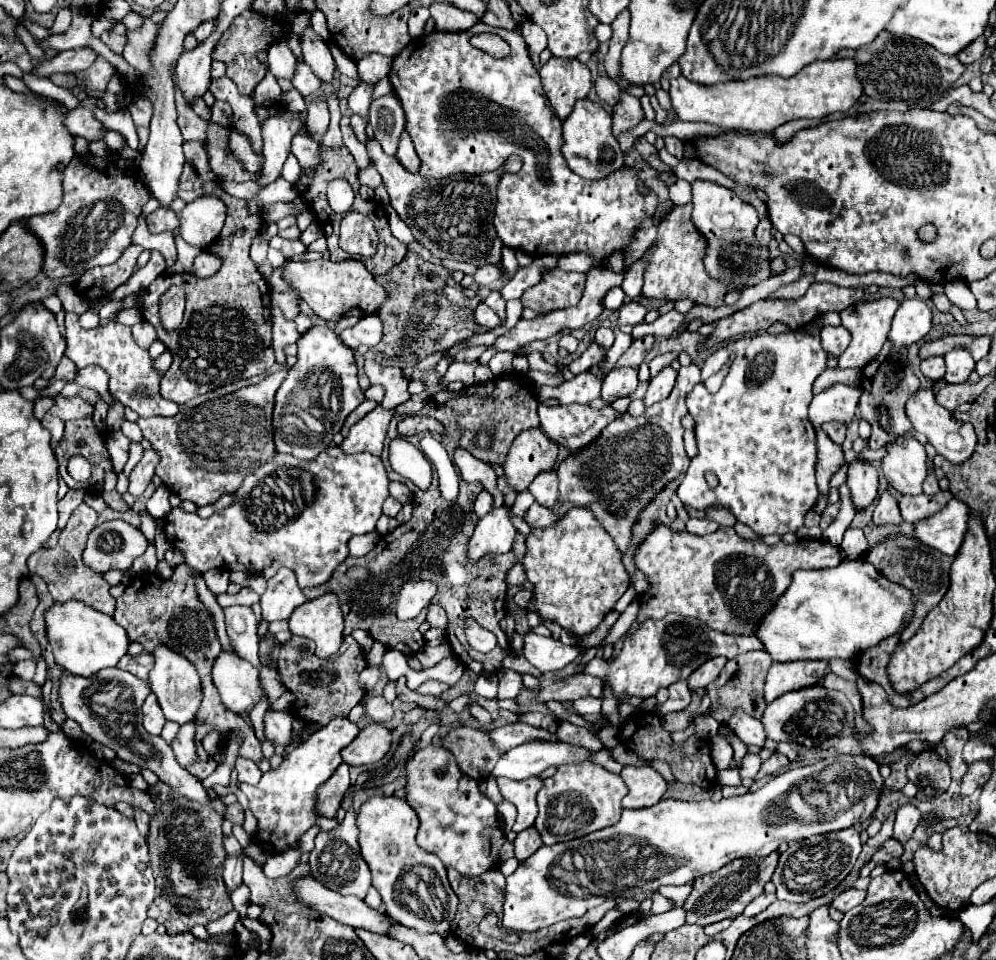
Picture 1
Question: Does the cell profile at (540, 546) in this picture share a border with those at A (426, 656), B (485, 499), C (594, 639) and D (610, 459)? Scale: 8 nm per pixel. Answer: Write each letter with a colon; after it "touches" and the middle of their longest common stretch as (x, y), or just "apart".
A: apart
B: apart
C: touches (597, 626)
D: touches (594, 518)

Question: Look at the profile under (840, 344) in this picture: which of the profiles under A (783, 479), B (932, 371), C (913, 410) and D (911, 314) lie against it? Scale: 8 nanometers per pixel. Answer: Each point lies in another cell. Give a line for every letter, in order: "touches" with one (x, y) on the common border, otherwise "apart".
A: touches (822, 345)
B: apart
C: apart
D: apart

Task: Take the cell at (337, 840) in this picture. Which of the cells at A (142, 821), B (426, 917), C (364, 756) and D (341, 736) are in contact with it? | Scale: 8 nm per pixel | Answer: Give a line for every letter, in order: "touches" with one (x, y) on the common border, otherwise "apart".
A: apart
B: touches (360, 849)
C: apart
D: touches (330, 829)

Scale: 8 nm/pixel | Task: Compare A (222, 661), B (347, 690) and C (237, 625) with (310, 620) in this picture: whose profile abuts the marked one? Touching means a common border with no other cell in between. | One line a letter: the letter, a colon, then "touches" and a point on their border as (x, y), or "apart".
A: apart
B: touches (332, 655)
C: apart

